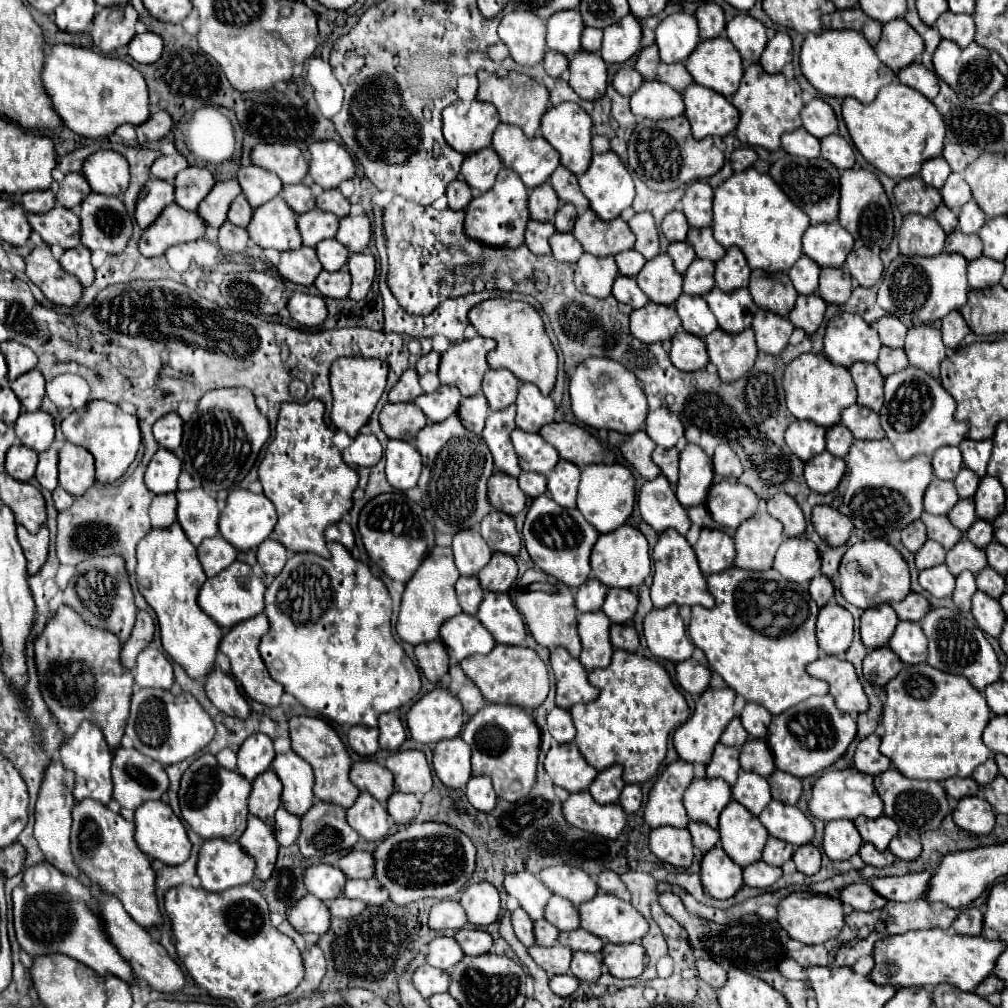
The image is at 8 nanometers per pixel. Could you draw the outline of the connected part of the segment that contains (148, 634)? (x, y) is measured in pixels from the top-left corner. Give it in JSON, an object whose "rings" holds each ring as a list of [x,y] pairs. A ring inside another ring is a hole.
{"rings":[[[139,611],[139,613],[137,613],[135,627],[133,627],[133,631],[131,631],[131,637],[129,637],[129,641],[123,645],[123,649],[121,649],[121,663],[123,663],[129,671],[135,669],[137,655],[151,643],[153,631],[155,631],[155,623],[153,623],[151,615],[149,615],[147,611]]]}

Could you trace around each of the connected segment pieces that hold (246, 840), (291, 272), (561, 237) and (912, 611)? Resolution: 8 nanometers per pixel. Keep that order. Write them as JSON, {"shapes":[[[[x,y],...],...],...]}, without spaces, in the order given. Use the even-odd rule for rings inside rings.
{"shapes":[[[[249,815],[247,829],[241,835],[239,843],[255,859],[255,863],[257,863],[255,875],[261,881],[267,881],[271,877],[273,867],[275,867],[277,849],[279,849],[275,835],[273,835],[273,829],[269,825],[265,825],[259,817]]],[[[301,247],[297,251],[281,253],[281,261],[277,265],[281,277],[297,283],[297,285],[313,285],[315,277],[321,273],[321,263],[313,247]]],[[[555,233],[551,239],[551,249],[557,261],[561,263],[577,263],[579,257],[583,255],[583,247],[579,245],[579,241],[573,237],[573,233]]],[[[913,591],[903,601],[891,603],[891,607],[895,609],[895,613],[901,621],[921,621],[931,609],[927,599],[921,593],[913,593]]]]}

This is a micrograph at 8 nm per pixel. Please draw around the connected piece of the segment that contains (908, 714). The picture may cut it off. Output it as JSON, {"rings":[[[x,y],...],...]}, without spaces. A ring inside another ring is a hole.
{"rings":[[[927,663],[905,665],[905,669],[885,685],[887,701],[883,709],[883,739],[881,753],[891,759],[891,763],[909,779],[933,779],[945,781],[949,777],[971,777],[973,769],[987,761],[991,751],[981,741],[981,735],[991,719],[991,711],[985,703],[983,693],[979,693],[967,677],[943,673]]]}

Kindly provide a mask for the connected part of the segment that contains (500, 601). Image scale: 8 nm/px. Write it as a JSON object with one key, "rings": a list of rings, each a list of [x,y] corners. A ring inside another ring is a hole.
{"rings":[[[485,593],[477,617],[497,643],[505,645],[523,643],[525,639],[523,617],[515,609],[507,593]]]}

